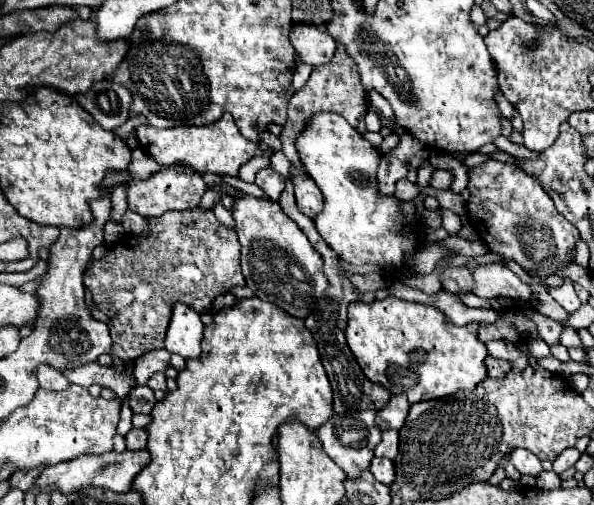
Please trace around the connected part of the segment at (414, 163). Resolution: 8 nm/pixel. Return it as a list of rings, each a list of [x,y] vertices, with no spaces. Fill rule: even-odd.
[[[409,133],[401,135],[399,145],[381,157],[381,165],[377,169],[377,185],[379,193],[393,195],[395,183],[409,173],[411,167],[419,167],[421,161],[429,159],[429,149],[421,141],[415,141]]]

